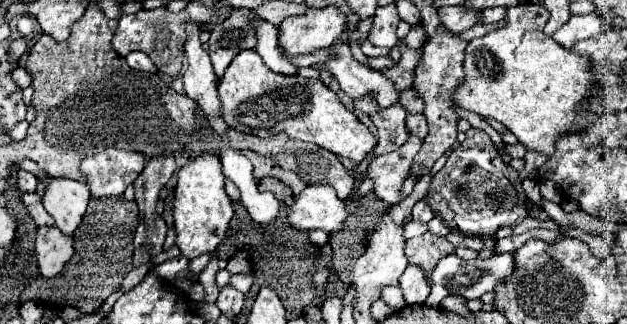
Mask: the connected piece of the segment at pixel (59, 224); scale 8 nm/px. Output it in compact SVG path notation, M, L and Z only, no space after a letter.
M52 178L44 194L44 208L56 220L56 228L62 234L72 236L82 222L88 200L90 190L86 184L66 178Z

